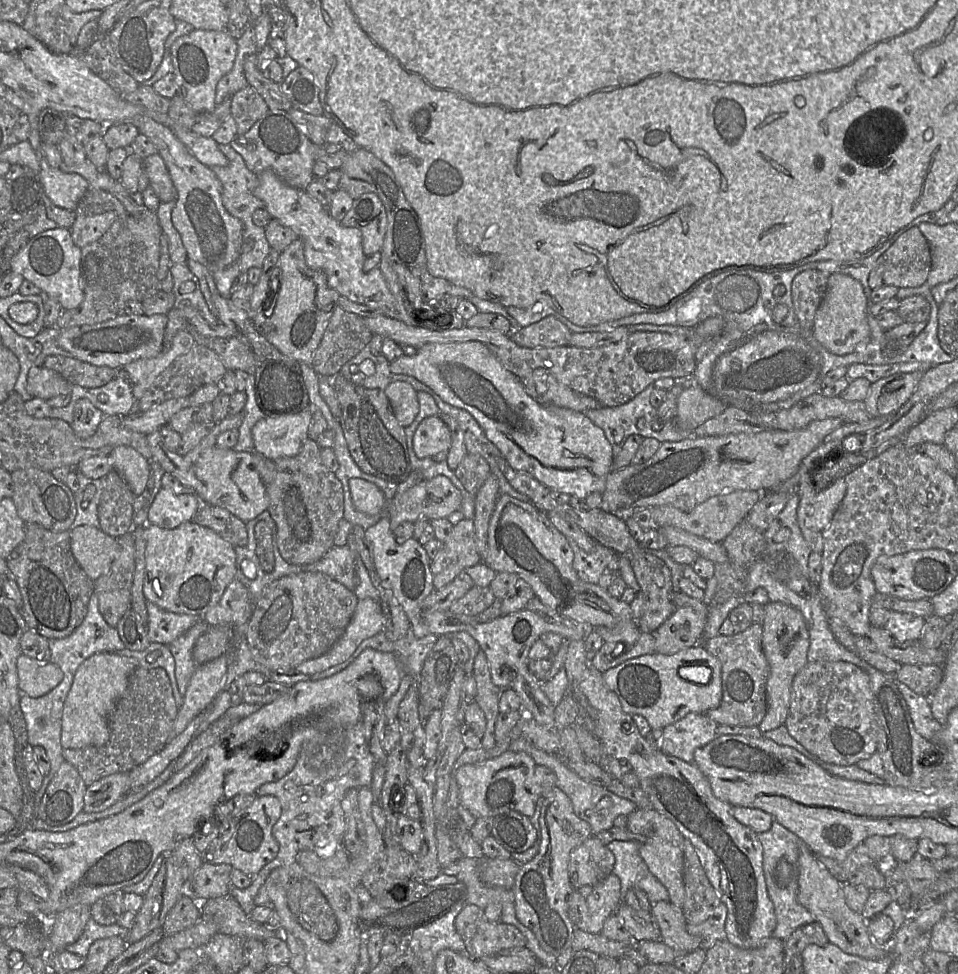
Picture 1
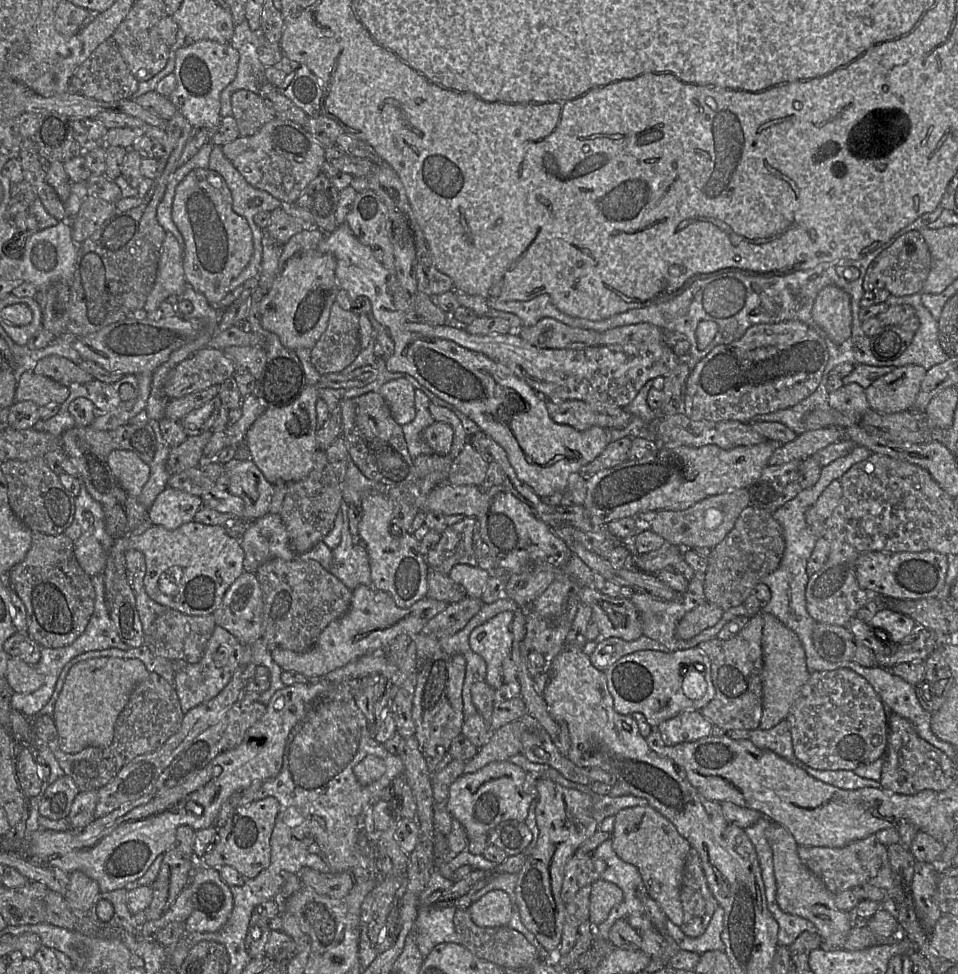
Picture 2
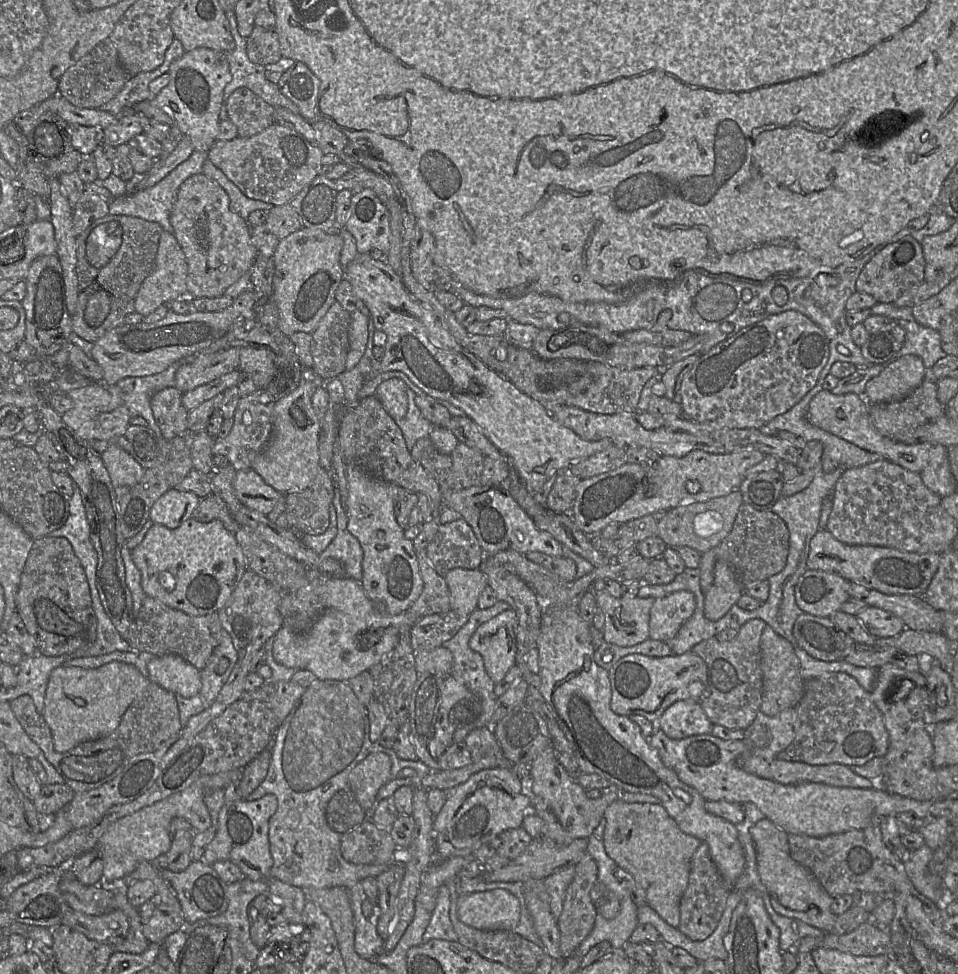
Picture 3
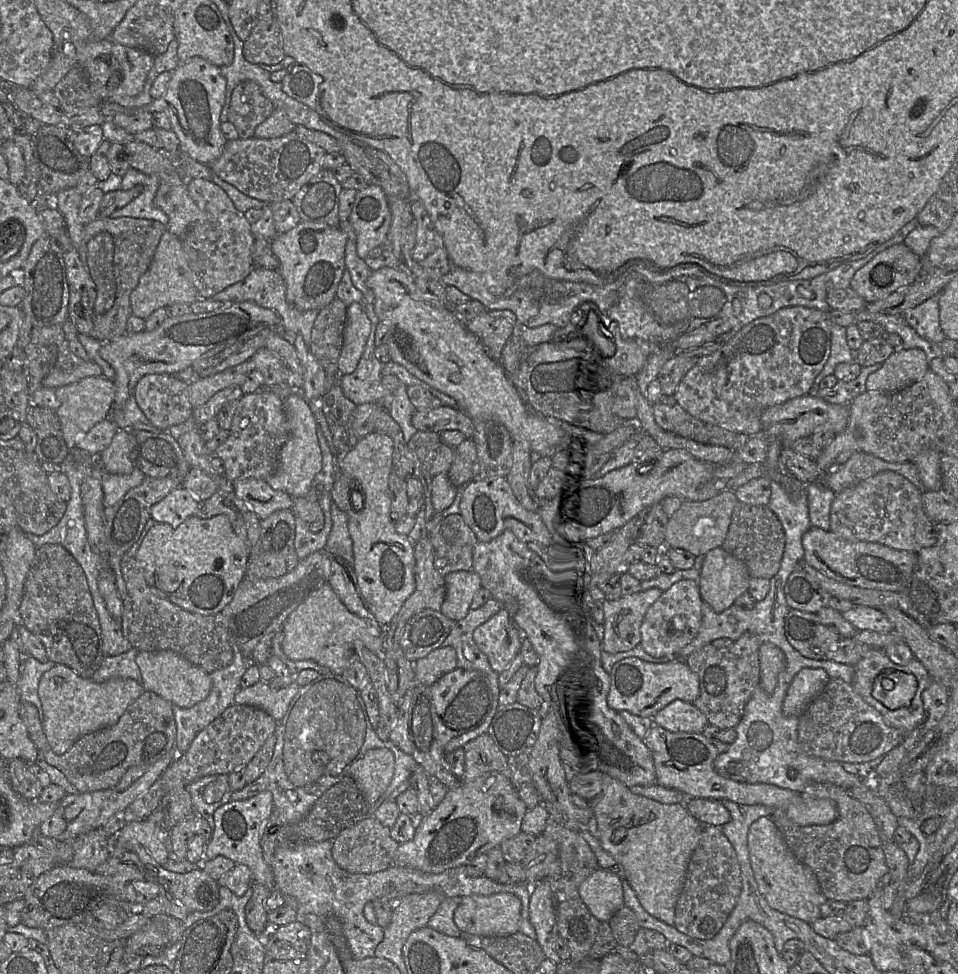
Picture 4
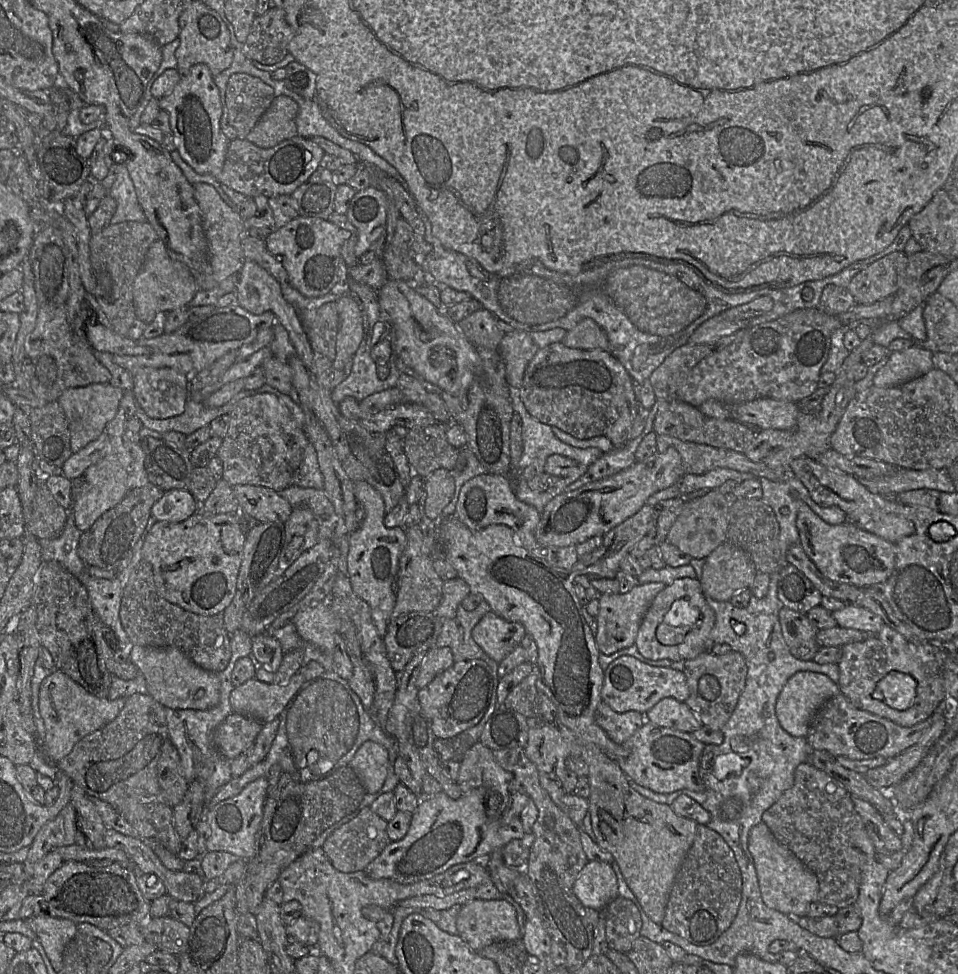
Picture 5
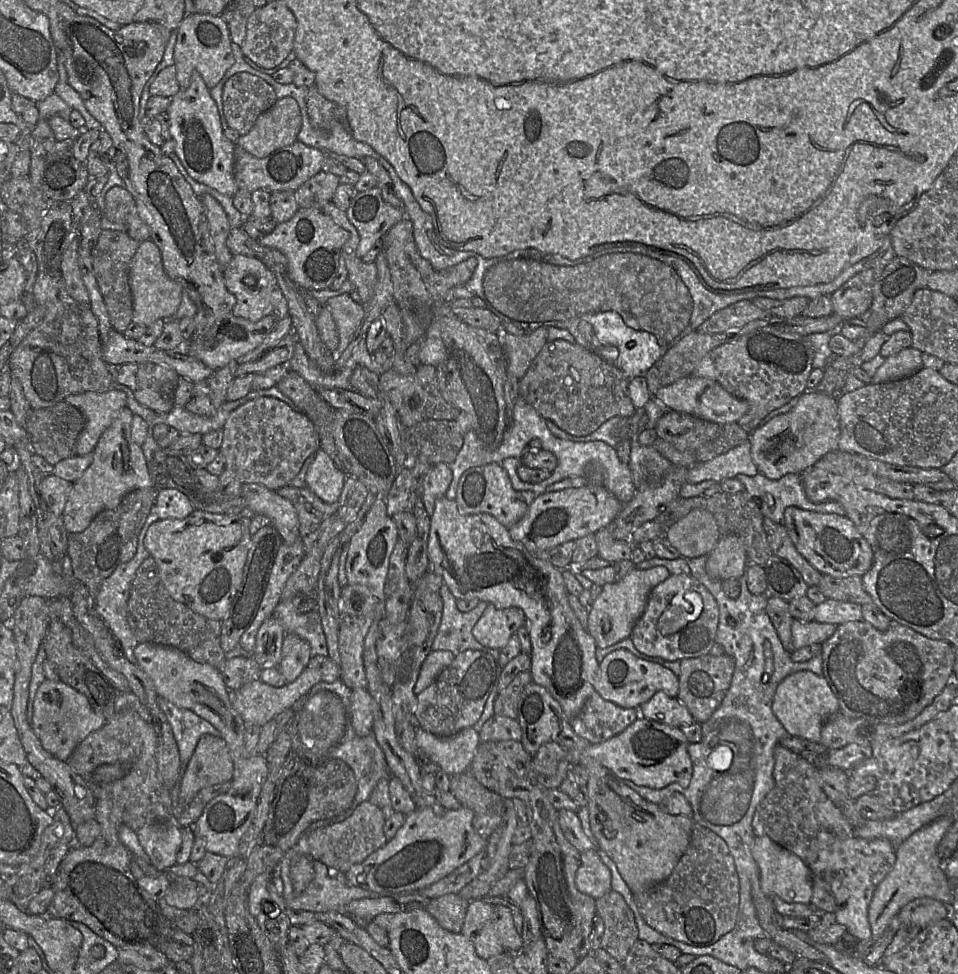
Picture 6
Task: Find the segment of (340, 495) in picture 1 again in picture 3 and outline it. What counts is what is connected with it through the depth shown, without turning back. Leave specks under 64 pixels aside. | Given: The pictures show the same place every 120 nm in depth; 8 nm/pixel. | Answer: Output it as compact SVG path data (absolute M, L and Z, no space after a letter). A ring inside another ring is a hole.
M319 468L316 477L303 491L286 494L286 511L290 527L300 534L320 535L330 522L334 483L330 472Z

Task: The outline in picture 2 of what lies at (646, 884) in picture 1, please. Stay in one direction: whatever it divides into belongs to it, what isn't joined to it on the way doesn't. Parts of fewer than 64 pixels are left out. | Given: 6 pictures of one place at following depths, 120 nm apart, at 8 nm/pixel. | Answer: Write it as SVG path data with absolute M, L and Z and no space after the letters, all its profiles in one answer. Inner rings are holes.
M611 839L600 844L592 852L592 856L604 860L607 864L600 879L617 885L623 891L622 902L611 909L607 919L599 925L592 924L592 940L594 938L609 940L609 931L618 919L645 914L643 898L649 895L637 867L617 856Z

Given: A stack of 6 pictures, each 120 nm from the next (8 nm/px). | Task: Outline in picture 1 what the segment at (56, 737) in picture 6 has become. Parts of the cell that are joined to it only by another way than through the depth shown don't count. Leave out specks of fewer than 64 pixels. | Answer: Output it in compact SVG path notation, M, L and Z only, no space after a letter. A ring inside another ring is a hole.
M98 653L84 660L76 670L64 702L61 745L63 749L100 747L110 737L109 717L124 694L130 675L138 668L138 660L113 653Z

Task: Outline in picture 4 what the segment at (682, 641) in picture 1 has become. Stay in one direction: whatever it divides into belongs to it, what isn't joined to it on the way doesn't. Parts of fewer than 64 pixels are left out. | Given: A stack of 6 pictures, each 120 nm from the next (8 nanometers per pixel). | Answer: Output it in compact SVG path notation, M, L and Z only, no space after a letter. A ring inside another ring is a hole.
M722 547L704 556L698 586L703 602L721 613L748 591L750 575L745 564Z

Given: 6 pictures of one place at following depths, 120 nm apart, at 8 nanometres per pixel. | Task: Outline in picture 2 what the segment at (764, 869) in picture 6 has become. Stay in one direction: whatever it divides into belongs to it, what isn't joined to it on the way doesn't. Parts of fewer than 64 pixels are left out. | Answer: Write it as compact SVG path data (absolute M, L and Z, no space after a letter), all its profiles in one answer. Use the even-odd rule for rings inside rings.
M772 821L765 831L765 836L773 853L776 901L780 909L785 913L809 920L825 942L836 949L843 949L846 937L854 927L848 912L836 908L835 894L831 893L825 884L802 863L797 853L799 845L784 826Z

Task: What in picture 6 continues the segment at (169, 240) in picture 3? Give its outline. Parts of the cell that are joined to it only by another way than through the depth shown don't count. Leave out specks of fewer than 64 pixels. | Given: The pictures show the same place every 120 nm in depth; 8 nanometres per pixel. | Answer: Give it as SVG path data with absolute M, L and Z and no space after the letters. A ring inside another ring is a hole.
M151 239L141 242L131 262L129 285L133 300L133 323L149 327L158 319L175 316L183 290L178 283L167 276L163 268L161 251Z

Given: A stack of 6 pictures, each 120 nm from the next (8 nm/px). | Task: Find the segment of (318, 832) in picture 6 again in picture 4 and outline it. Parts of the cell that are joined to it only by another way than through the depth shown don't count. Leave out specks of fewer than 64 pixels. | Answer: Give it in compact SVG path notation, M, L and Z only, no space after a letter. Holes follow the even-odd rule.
M370 816L341 831L333 840L332 854L342 869L352 873L374 873L393 864L398 846L399 843L390 835L390 827Z

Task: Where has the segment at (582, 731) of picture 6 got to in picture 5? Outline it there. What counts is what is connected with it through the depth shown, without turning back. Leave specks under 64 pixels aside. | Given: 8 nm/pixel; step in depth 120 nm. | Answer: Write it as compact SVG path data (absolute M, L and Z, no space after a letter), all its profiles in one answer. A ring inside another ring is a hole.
M602 701L597 707L595 721L611 740L623 744L646 722L646 718L638 711L616 712Z

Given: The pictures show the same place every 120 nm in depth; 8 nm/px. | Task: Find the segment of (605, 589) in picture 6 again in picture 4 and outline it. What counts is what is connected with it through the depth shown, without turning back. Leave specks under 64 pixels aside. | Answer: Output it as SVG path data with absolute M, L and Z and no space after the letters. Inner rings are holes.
M650 588L624 594L617 599L600 596L600 634L596 640L598 648L615 653L639 645L643 617L662 592L658 588Z

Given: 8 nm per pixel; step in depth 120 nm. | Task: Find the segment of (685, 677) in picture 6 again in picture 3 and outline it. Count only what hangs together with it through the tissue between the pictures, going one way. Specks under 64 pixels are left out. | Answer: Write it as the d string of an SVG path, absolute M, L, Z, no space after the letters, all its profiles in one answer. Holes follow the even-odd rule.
M752 619L745 623L737 636L730 641L719 641L715 637L696 644L690 652L704 660L707 666L707 683L710 695L699 705L712 725L723 726L728 729L747 729L760 711L762 701L762 669L760 640L766 627L761 619Z

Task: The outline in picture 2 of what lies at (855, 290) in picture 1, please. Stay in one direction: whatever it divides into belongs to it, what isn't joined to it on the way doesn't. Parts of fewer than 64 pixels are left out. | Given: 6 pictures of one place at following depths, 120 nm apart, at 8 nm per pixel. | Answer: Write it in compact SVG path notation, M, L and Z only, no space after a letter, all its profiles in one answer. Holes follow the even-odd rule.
M834 285L824 287L812 308L814 321L835 344L842 344L851 336L851 297Z

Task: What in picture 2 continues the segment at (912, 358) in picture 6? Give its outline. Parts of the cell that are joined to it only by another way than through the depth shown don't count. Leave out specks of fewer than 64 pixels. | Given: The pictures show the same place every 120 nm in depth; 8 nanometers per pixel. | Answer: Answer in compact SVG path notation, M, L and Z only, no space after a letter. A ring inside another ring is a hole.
M919 365L895 367L865 390L870 409L885 414L911 410L926 373Z

